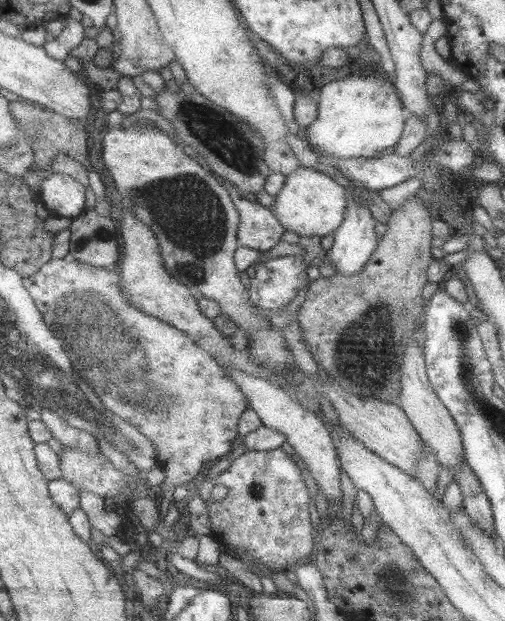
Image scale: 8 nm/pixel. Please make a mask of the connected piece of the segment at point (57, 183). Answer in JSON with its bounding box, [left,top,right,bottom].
[37,173,87,217]

